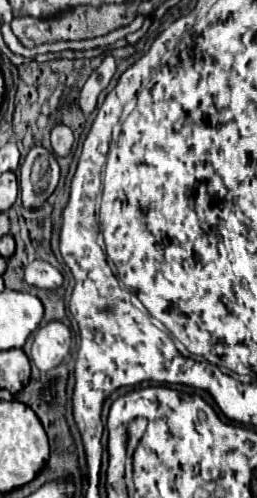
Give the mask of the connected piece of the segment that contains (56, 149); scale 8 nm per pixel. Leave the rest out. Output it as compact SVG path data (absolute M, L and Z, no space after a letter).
M57 124L50 134L52 152L56 156L67 156L71 152L73 140L75 138L73 138L71 128L65 124Z

